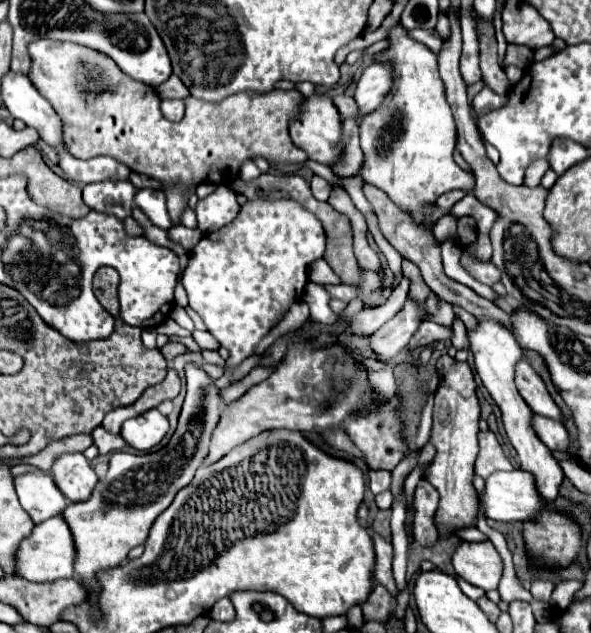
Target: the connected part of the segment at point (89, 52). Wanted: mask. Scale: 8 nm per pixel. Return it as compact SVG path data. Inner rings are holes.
M41 39L29 45L31 55L31 69L29 77L37 91L53 105L57 115L63 123L63 145L67 151L77 159L91 159L99 155L109 155L117 159L119 163L127 165L131 171L145 173L153 179L159 179L167 185L167 209L175 225L179 225L179 215L187 207L189 191L185 191L185 185L199 185L203 181L209 183L227 183L233 175L233 179L239 175L239 167L243 161L253 159L257 155L265 157L269 163L305 163L307 153L297 149L295 143L289 137L289 121L291 115L295 115L301 93L297 91L269 91L267 95L255 95L253 91L241 91L239 95L231 95L219 103L207 103L199 101L195 97L187 97L187 109L185 117L179 123L171 123L163 117L159 109L159 95L153 87L139 83L125 75L111 57L97 53L89 47L77 45L77 43L55 43L49 39ZM81 83L103 83L107 89L101 93L87 91L81 87Z

